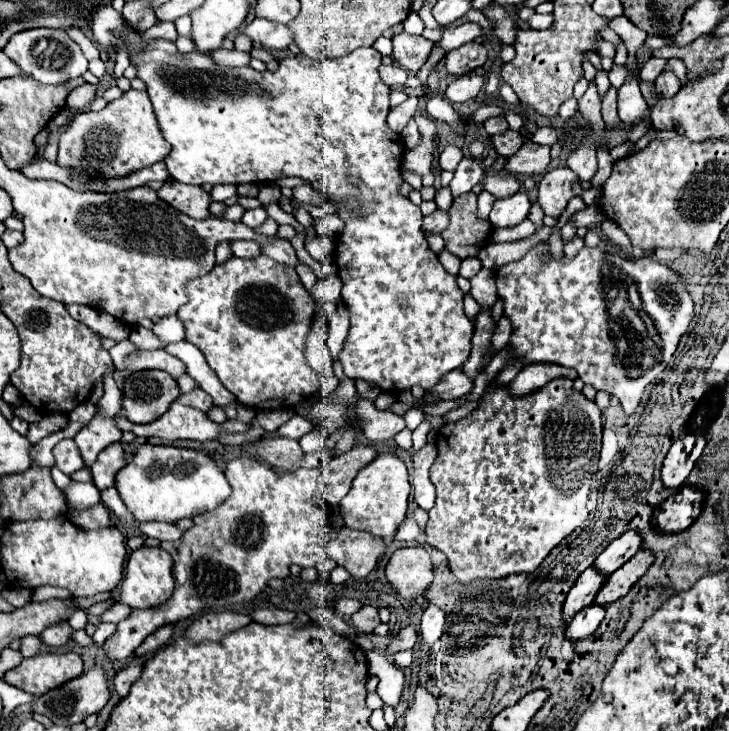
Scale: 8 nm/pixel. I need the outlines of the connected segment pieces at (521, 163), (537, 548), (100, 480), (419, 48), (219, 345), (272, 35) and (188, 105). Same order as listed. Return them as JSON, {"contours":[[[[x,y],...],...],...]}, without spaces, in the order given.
{"contours":[[[[524,142],[524,148],[506,160],[506,170],[512,174],[544,174],[550,164],[550,146],[540,146],[534,142]]],[[[556,378],[550,384],[546,384],[542,390],[532,392],[522,398],[508,398],[508,388],[496,388],[488,386],[486,394],[482,398],[482,404],[468,416],[452,424],[444,424],[436,434],[436,448],[438,456],[430,468],[430,480],[436,488],[436,506],[428,512],[428,526],[426,526],[426,542],[430,542],[434,548],[442,550],[448,558],[448,566],[452,574],[460,582],[472,582],[476,578],[506,578],[510,574],[532,574],[544,558],[556,548],[568,534],[572,534],[582,522],[588,518],[588,494],[592,476],[598,472],[596,468],[596,452],[598,452],[598,440],[602,440],[602,420],[600,410],[594,402],[588,402],[582,392],[576,392],[572,388],[572,380],[568,378]]],[[[116,442],[116,444],[110,444],[108,448],[104,448],[104,452],[100,452],[98,460],[90,468],[96,488],[98,490],[110,488],[114,484],[114,476],[118,474],[118,470],[122,466],[126,466],[126,454],[124,454],[122,444]]],[[[400,32],[392,38],[394,44],[394,58],[396,62],[412,72],[418,72],[424,62],[428,60],[430,52],[432,52],[432,42],[422,38],[422,36],[414,36],[408,32]]],[[[264,254],[252,260],[232,256],[222,266],[214,266],[206,276],[188,282],[188,296],[188,304],[178,310],[186,328],[186,340],[200,348],[208,366],[240,404],[264,410],[264,406],[280,402],[282,408],[292,408],[320,390],[318,376],[308,368],[304,358],[304,340],[308,336],[308,324],[312,324],[316,302],[302,286],[294,268],[276,264]]],[[[254,18],[246,26],[244,34],[248,34],[252,38],[252,42],[258,42],[264,48],[272,48],[272,50],[284,50],[294,42],[294,34],[288,26],[270,22],[264,18]]],[[[100,6],[90,20],[90,28],[92,34],[96,38],[98,44],[102,46],[130,46],[132,50],[132,64],[138,68],[138,78],[142,78],[148,86],[148,96],[152,100],[154,106],[154,114],[158,120],[158,128],[164,136],[166,142],[170,142],[172,150],[166,156],[166,166],[168,172],[174,180],[184,182],[184,184],[244,184],[244,182],[254,182],[254,184],[266,184],[266,182],[274,182],[280,178],[289,176],[304,178],[308,180],[314,188],[318,188],[320,192],[324,192],[328,196],[330,202],[340,204],[340,216],[346,222],[338,244],[336,244],[336,264],[338,264],[338,276],[344,282],[342,288],[342,300],[346,302],[346,306],[350,308],[350,332],[348,338],[344,342],[342,352],[338,354],[340,364],[344,366],[344,374],[352,380],[366,380],[372,382],[376,386],[380,386],[384,392],[402,392],[402,390],[410,390],[412,386],[422,386],[424,390],[430,390],[438,384],[438,380],[460,368],[464,364],[464,360],[468,360],[470,356],[470,348],[472,348],[472,334],[474,334],[474,324],[466,318],[464,314],[464,294],[458,288],[458,282],[454,276],[448,276],[448,272],[444,272],[444,266],[440,264],[438,256],[430,250],[426,236],[420,232],[422,228],[422,212],[416,204],[412,204],[406,196],[398,194],[398,188],[402,184],[400,178],[400,164],[402,164],[402,154],[404,154],[404,140],[400,134],[392,132],[386,124],[386,116],[390,110],[388,104],[388,94],[390,94],[390,86],[384,84],[378,76],[378,68],[380,68],[380,52],[374,48],[356,48],[354,52],[350,52],[348,56],[342,58],[324,58],[324,60],[312,60],[304,54],[296,54],[296,56],[288,56],[280,60],[280,68],[276,72],[256,72],[250,66],[244,68],[226,68],[226,66],[218,66],[212,62],[212,58],[208,54],[202,52],[190,52],[190,54],[180,54],[174,46],[174,42],[170,40],[152,40],[152,42],[142,42],[140,34],[128,30],[122,20],[120,20],[120,12],[116,12],[112,6]]]]}

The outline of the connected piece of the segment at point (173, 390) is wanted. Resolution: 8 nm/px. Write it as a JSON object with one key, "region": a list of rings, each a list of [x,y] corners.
{"region":[[[138,370],[124,380],[122,408],[130,422],[148,424],[160,418],[178,396],[178,384],[168,372]]]}

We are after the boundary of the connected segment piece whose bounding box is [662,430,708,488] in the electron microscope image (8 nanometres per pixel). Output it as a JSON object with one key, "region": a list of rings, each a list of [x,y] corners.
{"region":[[[698,430],[684,434],[672,444],[662,466],[662,482],[666,488],[680,488],[686,482],[706,444],[706,434]]]}

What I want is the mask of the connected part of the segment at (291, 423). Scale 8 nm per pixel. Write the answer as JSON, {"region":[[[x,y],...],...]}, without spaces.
{"region":[[[292,416],[288,422],[284,422],[278,430],[276,430],[276,434],[278,436],[288,436],[288,438],[296,438],[296,440],[300,440],[304,434],[308,434],[312,430],[312,424],[306,420],[306,418],[302,418],[302,416]]]}

